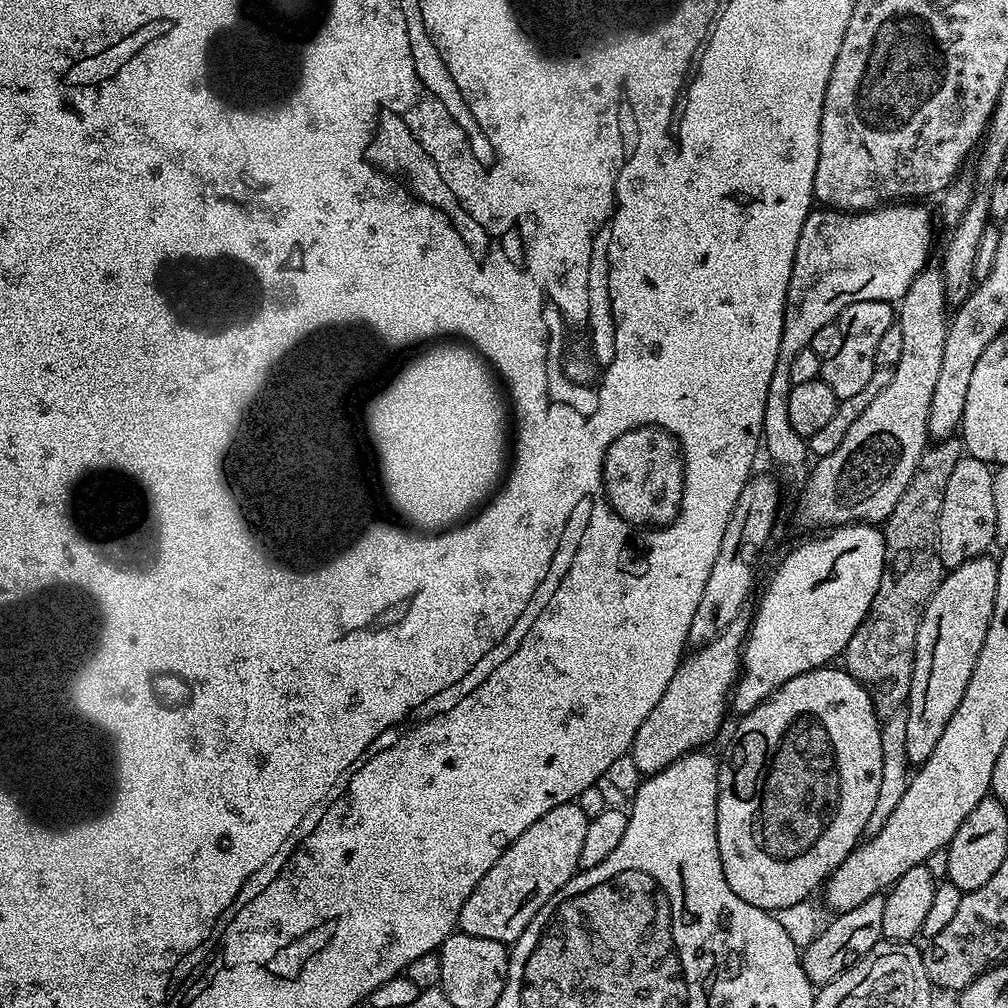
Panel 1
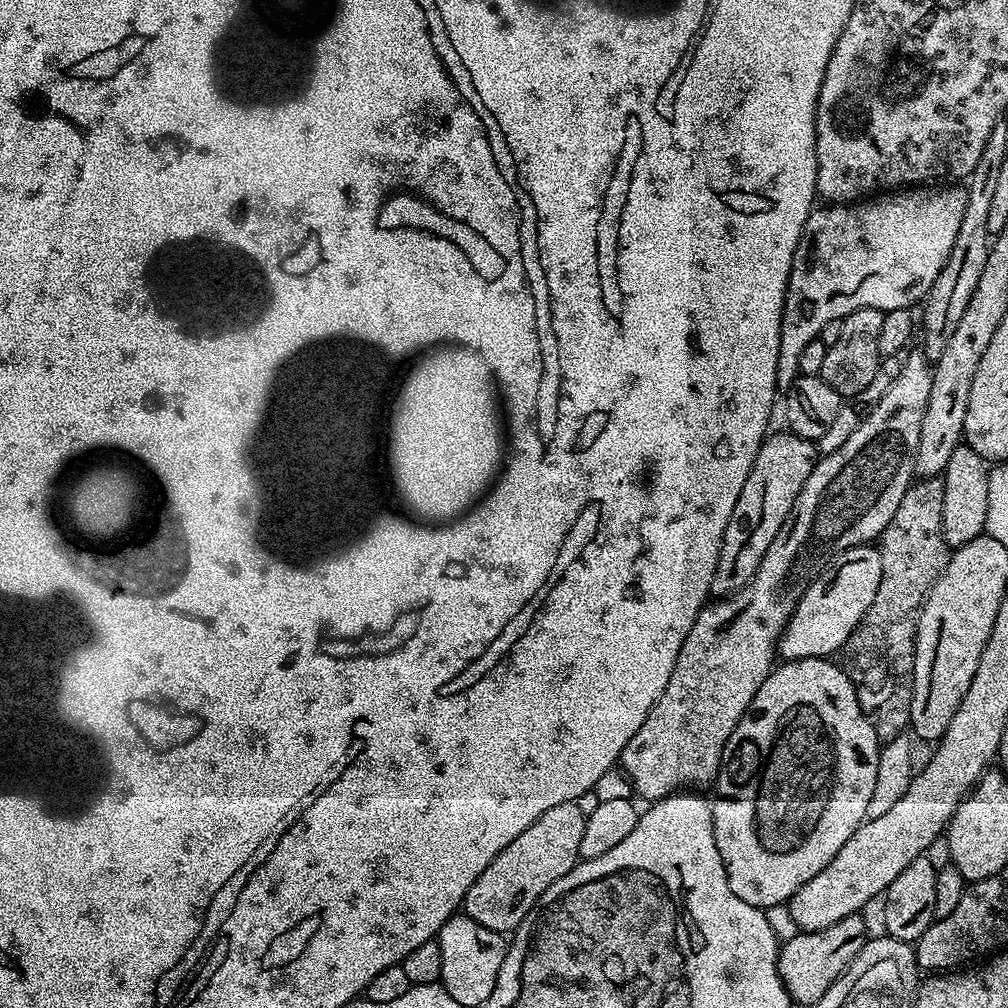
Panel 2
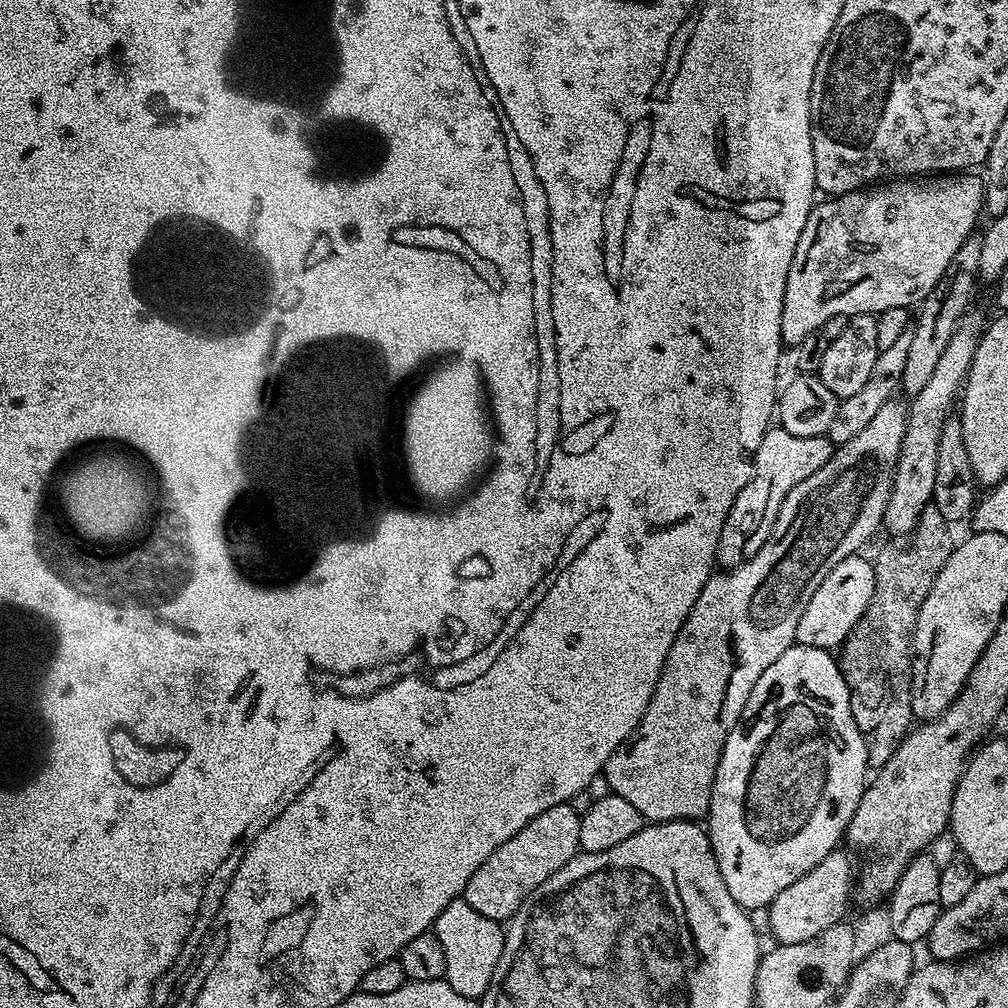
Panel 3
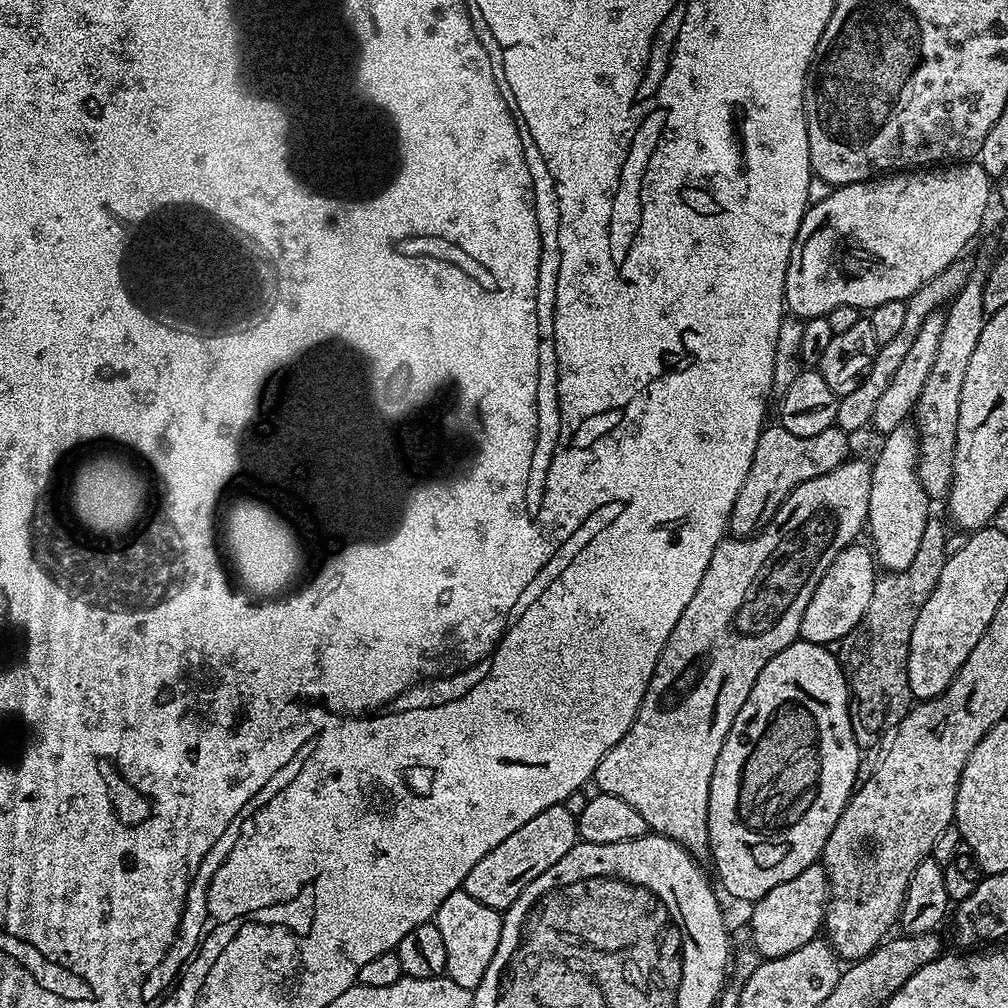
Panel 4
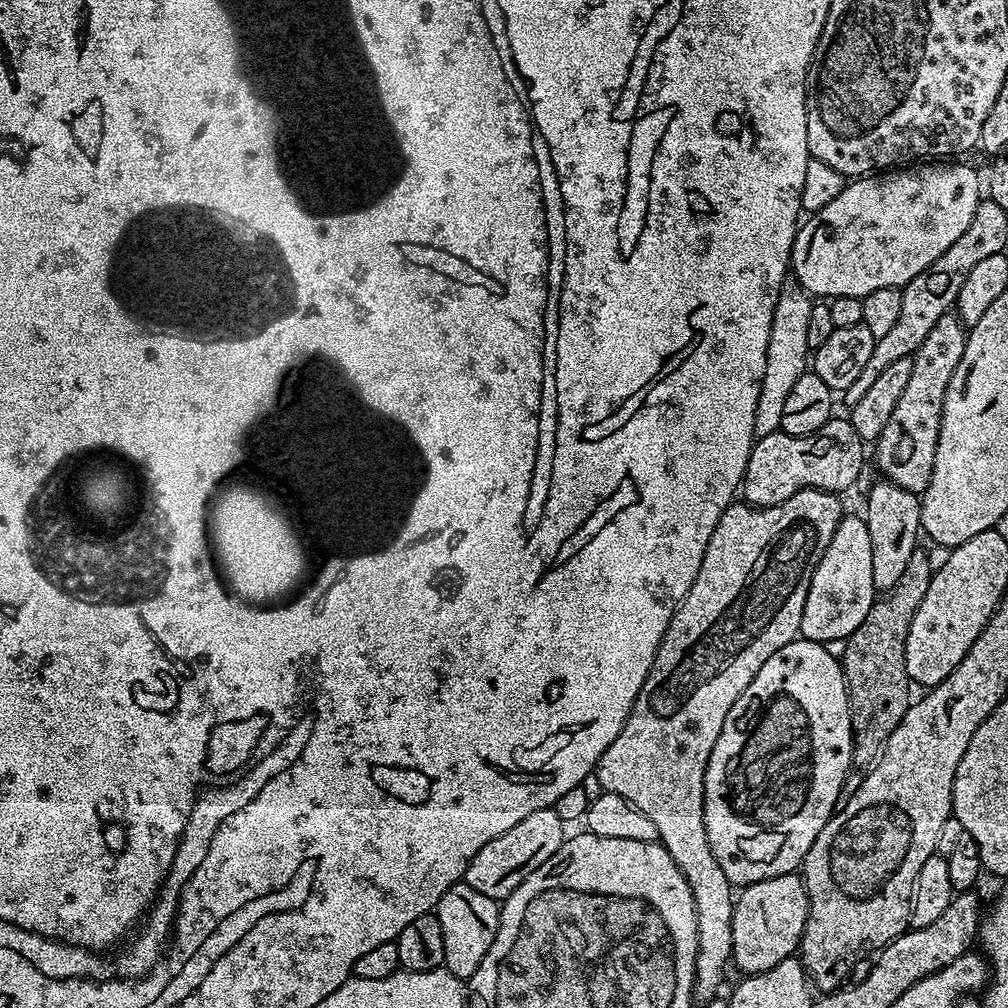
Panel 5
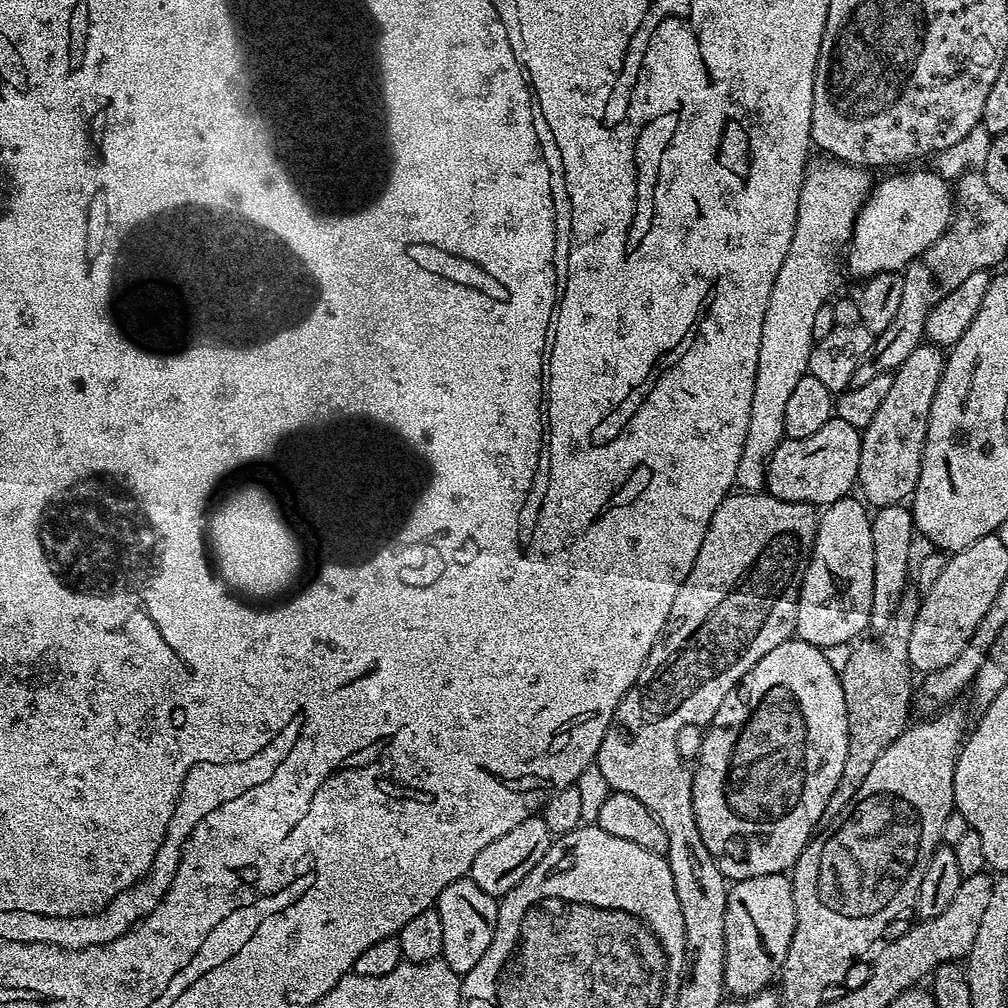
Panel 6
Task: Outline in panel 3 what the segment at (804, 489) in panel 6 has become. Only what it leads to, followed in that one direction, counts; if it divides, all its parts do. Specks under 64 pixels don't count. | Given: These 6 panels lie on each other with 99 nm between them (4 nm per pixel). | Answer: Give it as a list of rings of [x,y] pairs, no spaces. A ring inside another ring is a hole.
[[[769,427],[762,438],[762,446],[758,446],[752,457],[750,482],[742,486],[742,494],[734,498],[734,506],[730,506],[730,514],[726,514],[716,551],[716,564],[721,569],[742,566],[742,562],[762,550],[766,538],[770,538],[778,510],[782,510],[782,502],[786,502],[786,494],[790,494],[798,482],[806,482],[814,470],[822,470],[822,466],[830,462],[833,451],[834,445],[827,435],[795,436],[782,427]]]

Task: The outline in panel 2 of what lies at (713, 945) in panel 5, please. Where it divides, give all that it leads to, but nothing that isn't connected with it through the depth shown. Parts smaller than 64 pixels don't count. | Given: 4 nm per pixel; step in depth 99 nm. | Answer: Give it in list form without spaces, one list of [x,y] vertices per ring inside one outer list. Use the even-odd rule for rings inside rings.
[[[916,350],[916,352],[911,352],[909,351],[903,357],[903,360],[905,359],[904,369],[901,370],[900,376],[898,374],[892,376],[890,390],[886,390],[886,394],[882,394],[880,401],[866,413],[864,421],[858,426],[858,430],[854,430],[854,434],[850,434],[850,439],[840,449],[834,450],[834,454],[820,456],[817,459],[810,478],[806,478],[806,486],[802,486],[798,498],[794,498],[794,506],[790,510],[786,522],[782,522],[782,530],[778,530],[778,534],[774,534],[774,542],[770,542],[770,550],[766,550],[766,554],[762,558],[754,578],[750,578],[747,586],[742,590],[738,590],[733,596],[716,598],[705,604],[704,609],[698,614],[694,626],[690,626],[690,630],[682,642],[682,650],[678,650],[678,662],[674,662],[674,674],[670,674],[670,682],[666,682],[666,690],[662,690],[658,702],[654,702],[650,714],[646,714],[646,722],[642,722],[642,726],[638,726],[637,732],[634,733],[634,738],[630,738],[630,742],[626,742],[618,761],[619,767],[624,767],[625,774],[632,779],[633,790],[644,799],[644,802],[655,802],[681,790],[695,789],[697,787],[695,784],[711,785],[715,781],[716,772],[720,768],[722,750],[726,746],[734,726],[738,726],[738,722],[747,712],[748,704],[754,698],[758,686],[762,686],[762,682],[772,671],[774,667],[772,659],[777,659],[778,656],[780,633],[788,625],[788,618],[791,616],[792,611],[796,609],[796,603],[800,601],[808,585],[816,579],[818,573],[831,561],[832,557],[840,552],[845,552],[847,548],[853,548],[859,544],[871,545],[886,530],[890,518],[894,518],[894,510],[898,510],[898,502],[902,502],[909,484],[913,483],[914,480],[920,423],[922,422],[922,414],[926,414],[926,402],[930,402],[930,382],[932,381],[930,362],[925,358],[923,351]]]

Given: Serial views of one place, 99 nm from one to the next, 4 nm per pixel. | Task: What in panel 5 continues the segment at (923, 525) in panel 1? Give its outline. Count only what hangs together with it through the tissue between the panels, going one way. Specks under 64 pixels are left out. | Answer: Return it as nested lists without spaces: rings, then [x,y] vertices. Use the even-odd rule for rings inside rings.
[[[917,550],[906,565],[902,578],[898,580],[898,586],[890,589],[883,598],[877,599],[870,614],[866,614],[862,626],[858,626],[858,630],[851,632],[848,639],[843,641],[844,684],[848,688],[848,709],[852,712],[852,762],[857,769],[867,769],[879,757],[884,750],[884,743],[888,741],[890,734],[894,734],[898,722],[902,722],[908,709],[910,681],[906,674],[904,639],[910,630],[910,622],[914,622],[914,614],[918,614],[918,606],[922,606],[922,598],[926,598],[933,571],[934,564],[928,561],[924,550]]]

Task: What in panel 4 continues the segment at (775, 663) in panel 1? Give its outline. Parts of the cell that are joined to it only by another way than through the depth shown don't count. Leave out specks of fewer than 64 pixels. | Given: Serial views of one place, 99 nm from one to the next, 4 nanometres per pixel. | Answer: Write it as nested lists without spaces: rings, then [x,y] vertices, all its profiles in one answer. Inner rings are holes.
[[[857,542],[842,550],[838,558],[834,558],[822,582],[818,582],[818,590],[814,590],[814,598],[810,598],[806,614],[802,614],[799,639],[808,640],[811,644],[835,645],[844,639],[847,632],[854,630],[862,614],[866,614],[870,594],[874,594],[878,565],[871,551],[865,545],[863,548],[862,544]]]

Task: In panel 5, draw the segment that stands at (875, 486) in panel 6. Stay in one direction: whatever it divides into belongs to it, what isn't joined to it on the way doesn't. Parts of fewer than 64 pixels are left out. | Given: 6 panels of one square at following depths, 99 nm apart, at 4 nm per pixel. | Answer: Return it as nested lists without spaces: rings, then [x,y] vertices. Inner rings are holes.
[[[954,314],[943,316],[938,318],[934,330],[926,334],[926,342],[918,346],[916,355],[912,357],[906,390],[902,390],[902,398],[898,398],[890,418],[886,418],[886,426],[882,426],[880,436],[874,441],[876,464],[881,474],[888,479],[885,481],[897,488],[923,494],[930,482],[930,474],[934,470],[934,450],[938,446],[942,406],[950,378],[962,360],[965,339],[966,328],[959,317]]]

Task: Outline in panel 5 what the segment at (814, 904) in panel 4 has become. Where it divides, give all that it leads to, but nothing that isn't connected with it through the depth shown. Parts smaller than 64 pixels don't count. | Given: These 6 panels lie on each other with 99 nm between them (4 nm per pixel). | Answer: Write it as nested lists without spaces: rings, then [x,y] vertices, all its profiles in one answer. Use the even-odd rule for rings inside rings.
[[[796,872],[743,885],[732,905],[731,963],[749,976],[778,966],[799,949],[807,917],[808,895]]]

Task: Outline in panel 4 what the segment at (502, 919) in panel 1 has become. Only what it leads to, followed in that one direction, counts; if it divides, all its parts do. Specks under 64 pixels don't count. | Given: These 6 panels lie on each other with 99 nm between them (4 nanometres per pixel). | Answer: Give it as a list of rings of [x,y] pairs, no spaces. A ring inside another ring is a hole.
[[[563,804],[550,806],[542,810],[542,814],[534,814],[526,826],[518,826],[510,838],[498,842],[498,846],[494,846],[486,858],[478,861],[474,870],[466,874],[462,890],[470,894],[470,898],[478,898],[482,906],[506,910],[516,901],[518,894],[522,894],[522,890],[526,890],[526,886],[538,878],[538,874],[546,874],[546,870],[550,870],[558,858],[566,858],[577,842],[576,817]]]

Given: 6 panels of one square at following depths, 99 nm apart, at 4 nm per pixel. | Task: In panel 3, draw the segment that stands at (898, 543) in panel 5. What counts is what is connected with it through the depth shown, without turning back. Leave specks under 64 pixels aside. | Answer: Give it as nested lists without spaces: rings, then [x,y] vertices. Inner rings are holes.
[[[976,306],[969,307],[968,311],[962,314],[954,335],[942,353],[942,359],[934,369],[934,375],[927,380],[926,386],[922,386],[922,390],[918,390],[916,396],[911,397],[907,405],[906,434],[902,438],[902,450],[896,463],[896,473],[890,498],[886,502],[883,523],[885,529],[889,528],[894,535],[900,536],[896,538],[907,537],[913,532],[922,510],[933,503],[932,495],[938,470],[938,446],[944,423],[950,419],[951,412],[948,411],[957,407],[958,397],[961,395],[964,381],[968,379],[968,371],[978,350],[978,342],[984,336],[984,330],[989,323],[989,317],[984,317]]]

